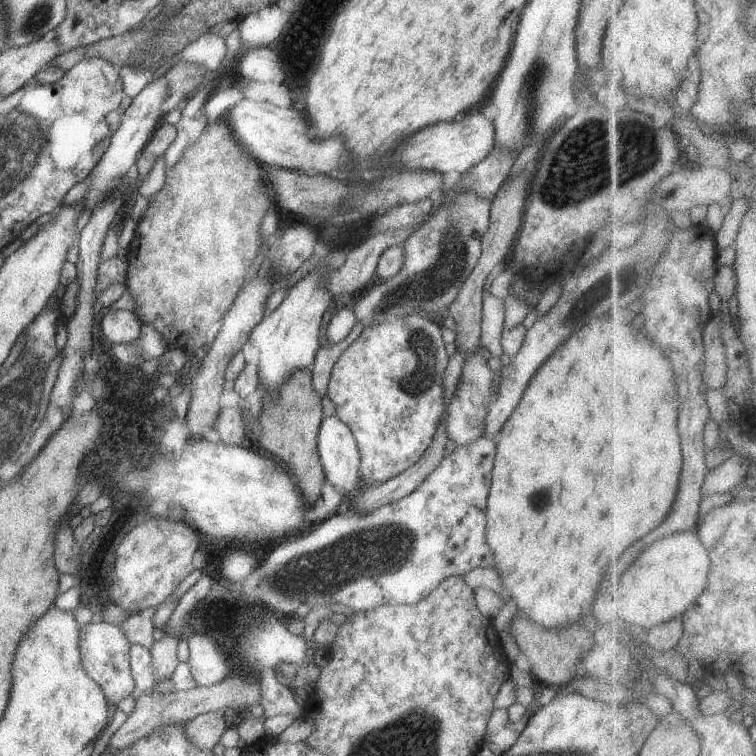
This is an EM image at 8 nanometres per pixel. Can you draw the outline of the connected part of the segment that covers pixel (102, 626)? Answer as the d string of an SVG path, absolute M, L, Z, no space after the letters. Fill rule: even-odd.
M95 619L92 623L80 627L79 650L82 667L89 678L103 689L105 698L114 705L127 698L135 686L129 664L131 646L118 626L106 623L103 620Z

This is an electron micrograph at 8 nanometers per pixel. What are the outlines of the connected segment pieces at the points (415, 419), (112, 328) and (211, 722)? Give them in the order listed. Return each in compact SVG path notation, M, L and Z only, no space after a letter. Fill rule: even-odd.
M424 314L405 315L401 318L396 318L388 323L379 323L370 327L360 328L353 342L343 350L340 359L332 368L329 379L327 395L330 400L336 405L335 416L344 422L350 428L354 439L356 440L360 458L359 474L366 482L387 482L389 479L395 478L402 472L405 472L409 467L416 465L425 454L425 451L431 446L433 437L435 436L437 427L441 422L445 412L445 399L443 398L443 375L449 362L449 357L446 352L446 344L444 343L444 333L442 325L438 319L430 319Z
M109 311L104 318L100 330L110 343L133 344L141 336L142 323L136 314L129 311Z
M203 713L185 723L185 736L202 751L212 751L231 721L218 713Z

